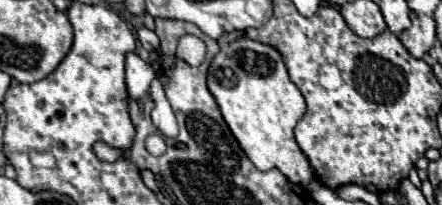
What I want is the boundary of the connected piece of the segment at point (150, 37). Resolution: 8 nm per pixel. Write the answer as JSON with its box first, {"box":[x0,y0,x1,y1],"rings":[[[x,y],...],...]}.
{"box":[138,27,160,51],"rings":[[[146,27],[138,29],[138,39],[140,39],[140,43],[142,43],[142,47],[144,47],[146,51],[158,51],[158,49],[160,49],[160,39],[158,39],[158,35],[156,35],[154,31],[146,29]]]}

